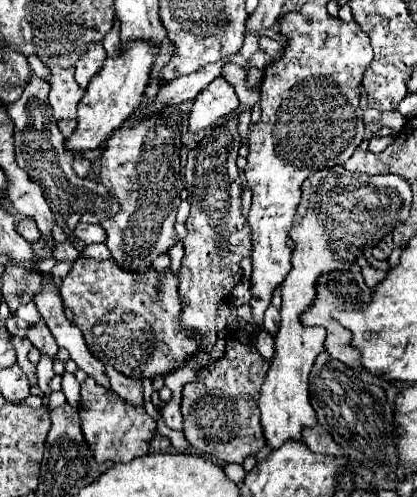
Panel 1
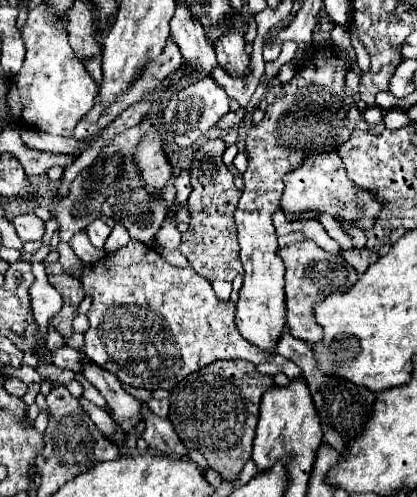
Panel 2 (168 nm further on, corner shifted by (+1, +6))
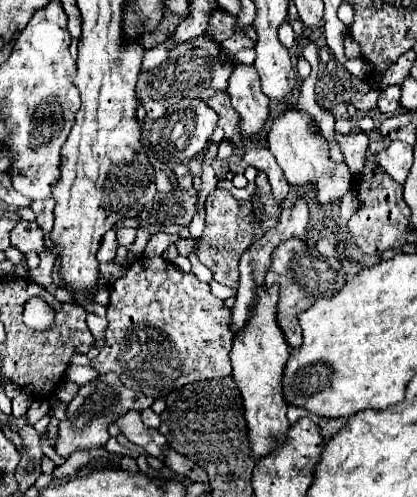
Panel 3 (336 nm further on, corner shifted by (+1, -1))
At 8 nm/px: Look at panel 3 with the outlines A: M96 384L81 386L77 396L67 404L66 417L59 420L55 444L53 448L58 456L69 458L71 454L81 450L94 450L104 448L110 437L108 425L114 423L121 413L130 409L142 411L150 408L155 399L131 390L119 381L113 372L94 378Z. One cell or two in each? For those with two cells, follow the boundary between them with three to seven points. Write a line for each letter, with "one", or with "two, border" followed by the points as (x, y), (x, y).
A: one

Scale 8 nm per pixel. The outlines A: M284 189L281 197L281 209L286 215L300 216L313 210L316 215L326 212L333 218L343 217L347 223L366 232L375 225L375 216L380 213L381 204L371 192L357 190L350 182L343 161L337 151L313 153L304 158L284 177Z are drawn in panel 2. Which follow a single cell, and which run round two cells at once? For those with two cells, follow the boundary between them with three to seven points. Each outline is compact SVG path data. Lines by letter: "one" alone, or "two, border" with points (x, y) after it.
A: one

